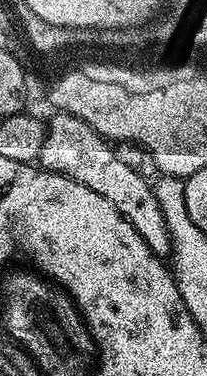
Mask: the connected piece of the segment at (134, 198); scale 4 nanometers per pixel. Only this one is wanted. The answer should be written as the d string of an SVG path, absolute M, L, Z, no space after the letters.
M55 113L54 119L49 119L46 140L42 149L41 165L54 174L63 174L76 184L84 184L84 188L92 188L92 192L104 196L136 232L159 256L170 254L170 237L164 224L164 214L154 196L154 187L148 178L140 172L128 168L117 155L115 147L107 139L90 127L87 122L71 114Z

